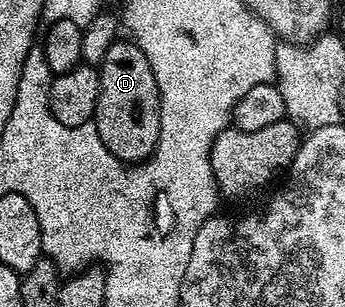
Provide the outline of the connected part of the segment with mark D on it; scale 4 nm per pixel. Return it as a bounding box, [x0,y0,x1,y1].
[94,42,160,165]

